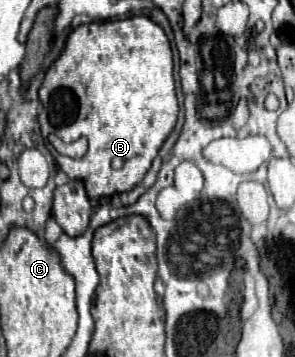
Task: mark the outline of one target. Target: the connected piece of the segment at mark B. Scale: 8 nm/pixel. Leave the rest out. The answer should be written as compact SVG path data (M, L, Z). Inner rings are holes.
M134 16L126 20L92 22L78 26L66 40L66 48L60 58L50 66L40 88L40 128L44 140L56 134L64 142L88 138L88 152L80 160L64 158L54 150L58 168L70 178L84 182L86 194L92 202L112 198L114 194L130 192L142 182L150 170L154 156L162 142L168 138L176 124L178 100L172 78L172 50L164 30L146 16Z

